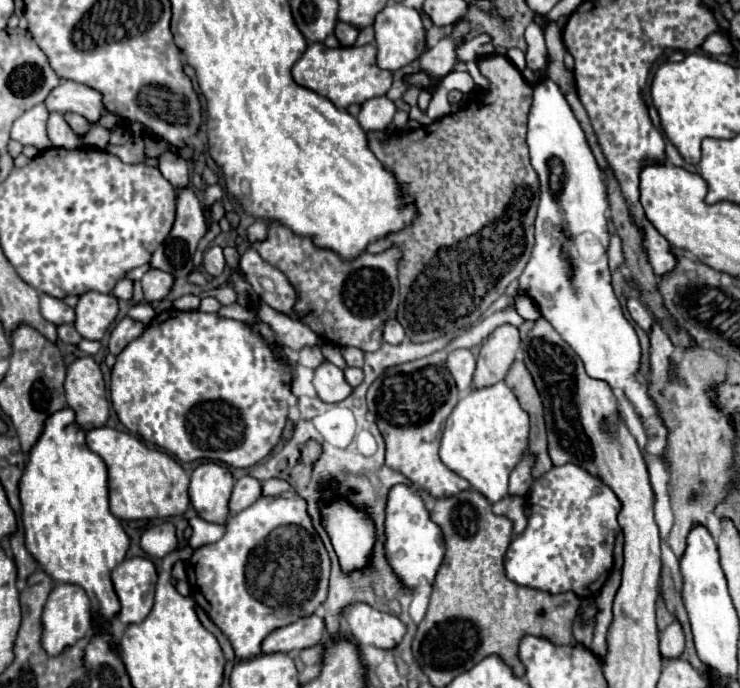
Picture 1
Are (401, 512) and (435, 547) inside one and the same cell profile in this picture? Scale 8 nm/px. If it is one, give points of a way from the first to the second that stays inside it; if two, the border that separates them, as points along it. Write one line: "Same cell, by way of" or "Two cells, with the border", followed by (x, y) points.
Same cell, by way of (403, 518)

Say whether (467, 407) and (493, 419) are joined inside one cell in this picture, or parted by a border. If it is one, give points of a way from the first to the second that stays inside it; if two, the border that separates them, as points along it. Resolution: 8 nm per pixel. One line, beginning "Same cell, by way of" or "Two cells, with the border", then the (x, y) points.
Same cell, by way of (481, 411)

